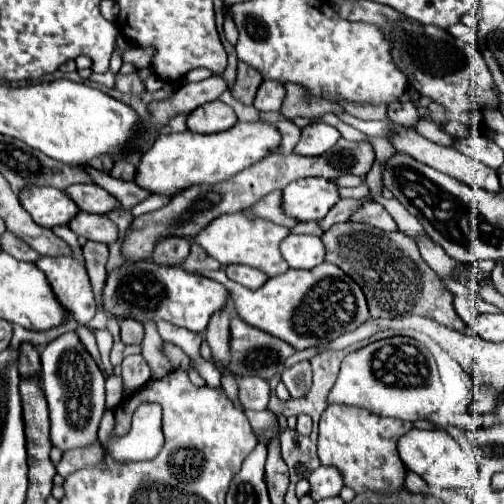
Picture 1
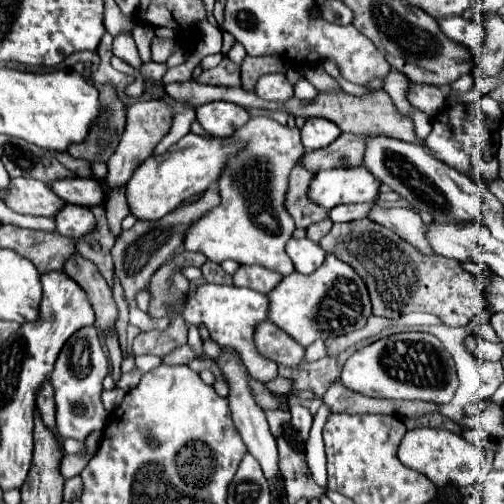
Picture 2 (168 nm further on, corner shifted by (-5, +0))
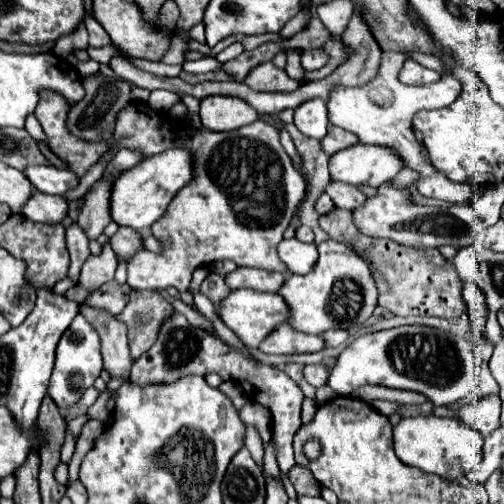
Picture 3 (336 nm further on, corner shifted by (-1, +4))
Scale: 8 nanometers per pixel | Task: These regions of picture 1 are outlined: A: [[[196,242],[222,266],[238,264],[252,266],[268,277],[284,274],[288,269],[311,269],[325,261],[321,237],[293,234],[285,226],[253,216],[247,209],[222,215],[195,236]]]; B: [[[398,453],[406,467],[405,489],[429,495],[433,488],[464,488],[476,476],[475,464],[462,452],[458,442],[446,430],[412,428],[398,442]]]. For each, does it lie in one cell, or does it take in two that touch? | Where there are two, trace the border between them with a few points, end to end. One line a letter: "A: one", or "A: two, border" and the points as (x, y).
A: two, border (291, 233), (278, 246), (281, 255), (290, 268)
B: two, border (407, 469), (417, 473), (430, 489)

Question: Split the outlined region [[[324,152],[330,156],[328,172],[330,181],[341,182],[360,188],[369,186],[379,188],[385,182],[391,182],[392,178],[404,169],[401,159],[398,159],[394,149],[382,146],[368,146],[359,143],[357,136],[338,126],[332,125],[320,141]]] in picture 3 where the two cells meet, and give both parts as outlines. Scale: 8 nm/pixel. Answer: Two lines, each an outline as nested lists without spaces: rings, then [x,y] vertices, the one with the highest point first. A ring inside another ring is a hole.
[[[335,125],[329,128],[323,141],[320,141],[322,149],[324,149],[324,152],[329,156],[334,156],[337,152],[342,152],[347,148],[354,147],[355,144],[358,143],[359,139],[357,136]]]
[[[355,144],[330,156],[328,172],[330,181],[341,182],[360,188],[379,188],[404,169],[394,149],[382,146]]]

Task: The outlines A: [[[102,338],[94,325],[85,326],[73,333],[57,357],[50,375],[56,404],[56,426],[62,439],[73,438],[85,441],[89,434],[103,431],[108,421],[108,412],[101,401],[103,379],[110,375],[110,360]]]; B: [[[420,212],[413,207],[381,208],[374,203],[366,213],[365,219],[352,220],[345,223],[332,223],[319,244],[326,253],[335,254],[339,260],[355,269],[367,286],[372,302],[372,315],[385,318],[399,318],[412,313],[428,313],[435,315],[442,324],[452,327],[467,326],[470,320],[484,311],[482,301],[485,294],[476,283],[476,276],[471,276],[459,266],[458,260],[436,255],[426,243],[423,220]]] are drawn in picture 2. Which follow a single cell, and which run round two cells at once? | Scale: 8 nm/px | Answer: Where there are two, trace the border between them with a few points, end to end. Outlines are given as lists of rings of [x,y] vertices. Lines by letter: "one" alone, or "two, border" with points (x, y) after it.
A: one
B: two, border (366, 218), (392, 230), (421, 251), (433, 254)

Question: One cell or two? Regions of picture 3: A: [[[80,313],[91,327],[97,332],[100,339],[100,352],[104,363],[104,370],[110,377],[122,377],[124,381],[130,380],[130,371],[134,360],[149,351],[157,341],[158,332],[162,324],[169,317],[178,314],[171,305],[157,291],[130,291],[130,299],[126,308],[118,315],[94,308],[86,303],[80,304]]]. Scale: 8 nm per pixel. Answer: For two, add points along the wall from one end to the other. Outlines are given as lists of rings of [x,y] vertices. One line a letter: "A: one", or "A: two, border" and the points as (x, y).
A: two, border (117, 315), (125, 325), (125, 338), (133, 360)

